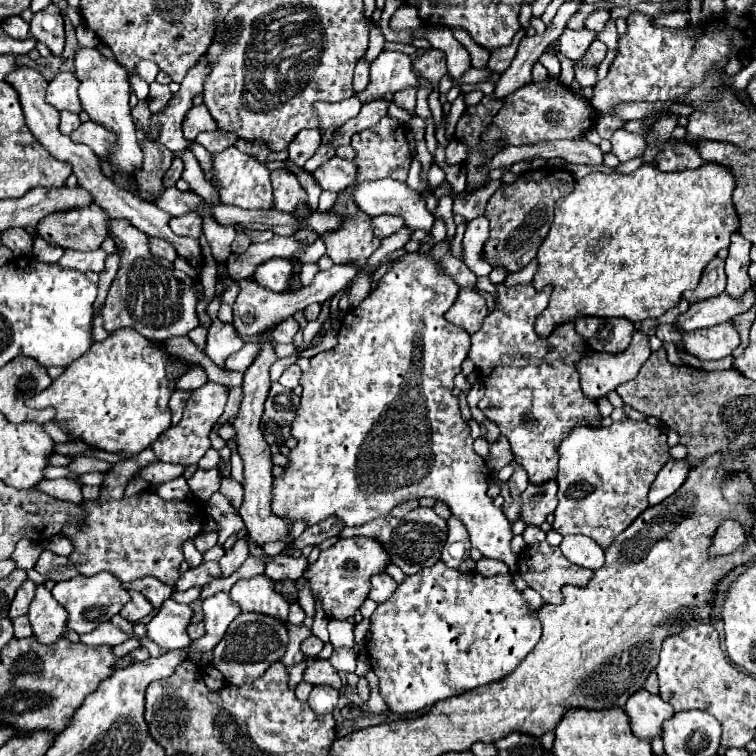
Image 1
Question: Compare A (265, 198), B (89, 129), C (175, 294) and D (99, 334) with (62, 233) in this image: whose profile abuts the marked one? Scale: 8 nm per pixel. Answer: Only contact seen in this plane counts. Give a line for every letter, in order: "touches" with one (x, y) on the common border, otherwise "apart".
A: apart
B: apart
C: touches (108, 227)
D: apart

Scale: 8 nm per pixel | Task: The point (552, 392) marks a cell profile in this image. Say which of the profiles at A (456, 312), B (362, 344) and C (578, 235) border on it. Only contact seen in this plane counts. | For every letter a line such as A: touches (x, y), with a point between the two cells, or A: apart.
A: touches (480, 324)
B: touches (470, 345)
C: touches (544, 309)

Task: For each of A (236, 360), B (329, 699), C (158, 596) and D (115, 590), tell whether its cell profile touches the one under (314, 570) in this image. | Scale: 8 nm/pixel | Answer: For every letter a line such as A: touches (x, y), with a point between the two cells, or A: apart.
A: apart
B: apart
C: apart
D: apart

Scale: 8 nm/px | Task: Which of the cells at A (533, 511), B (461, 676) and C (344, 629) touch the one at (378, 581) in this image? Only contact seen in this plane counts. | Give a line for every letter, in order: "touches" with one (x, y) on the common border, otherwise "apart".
A: apart
B: touches (390, 595)
C: apart

